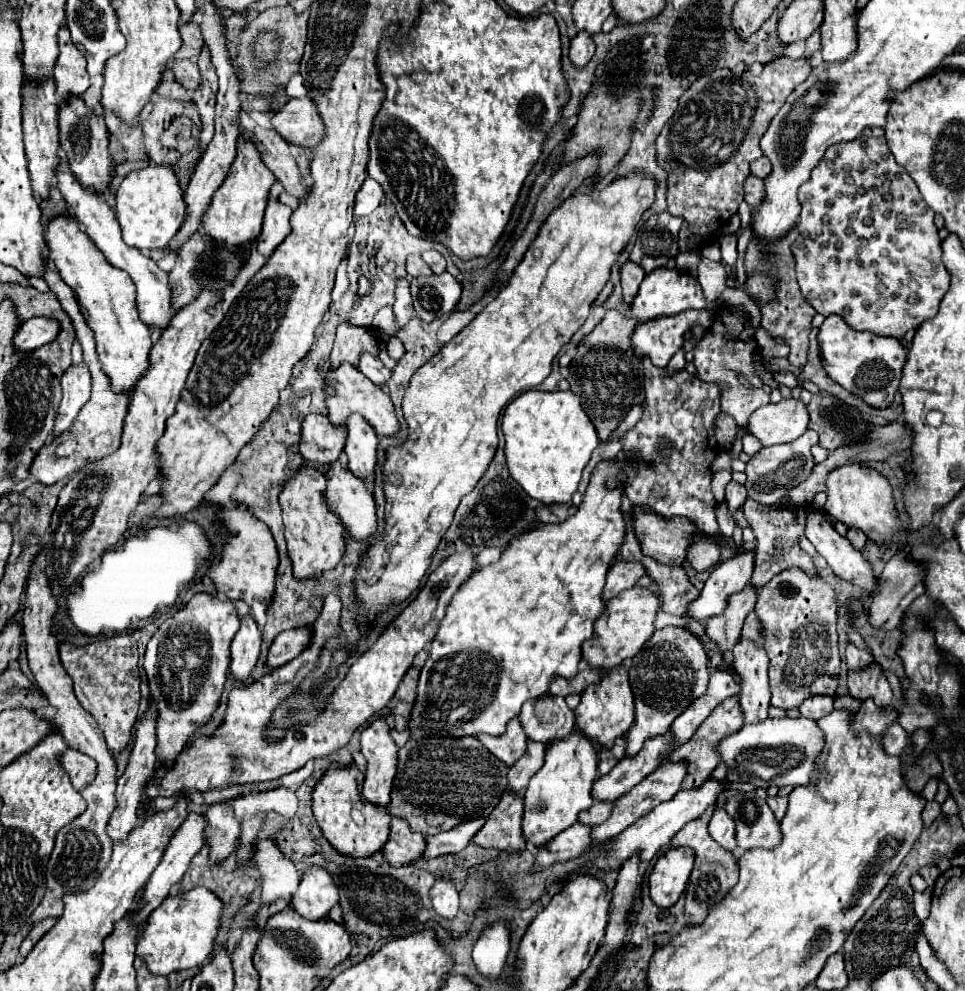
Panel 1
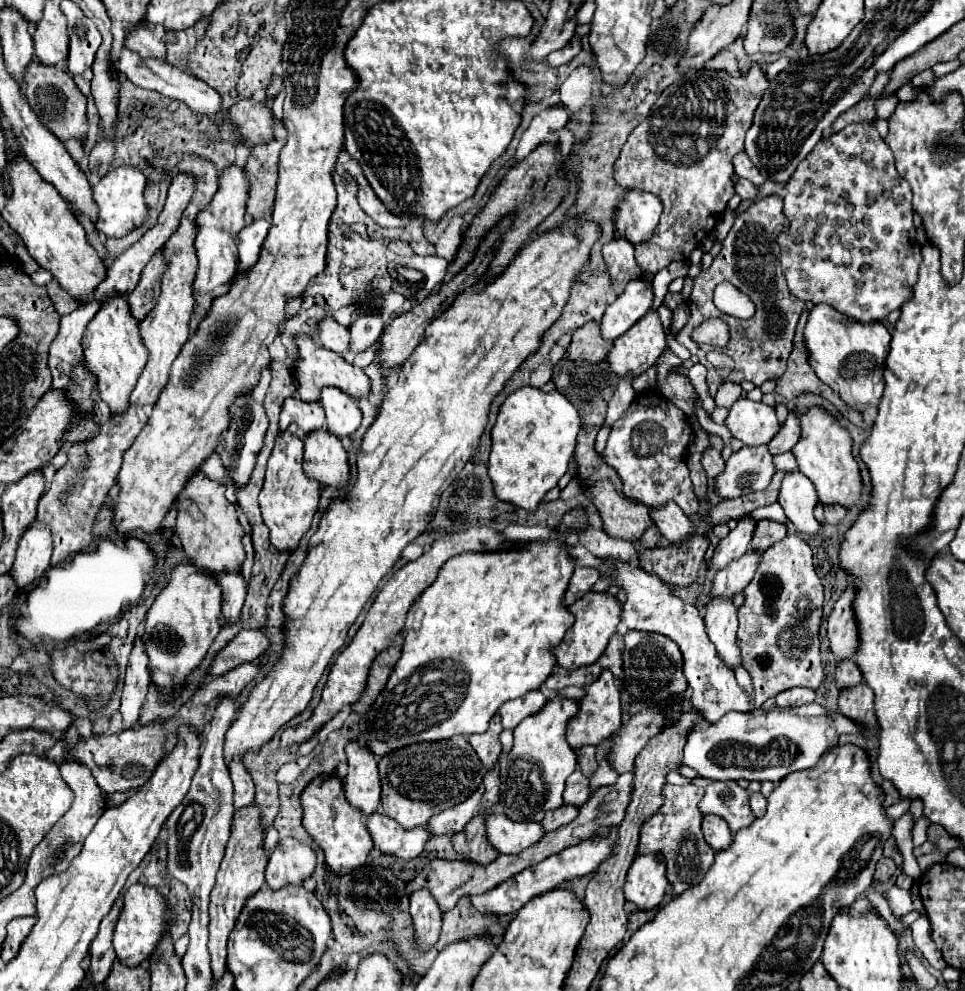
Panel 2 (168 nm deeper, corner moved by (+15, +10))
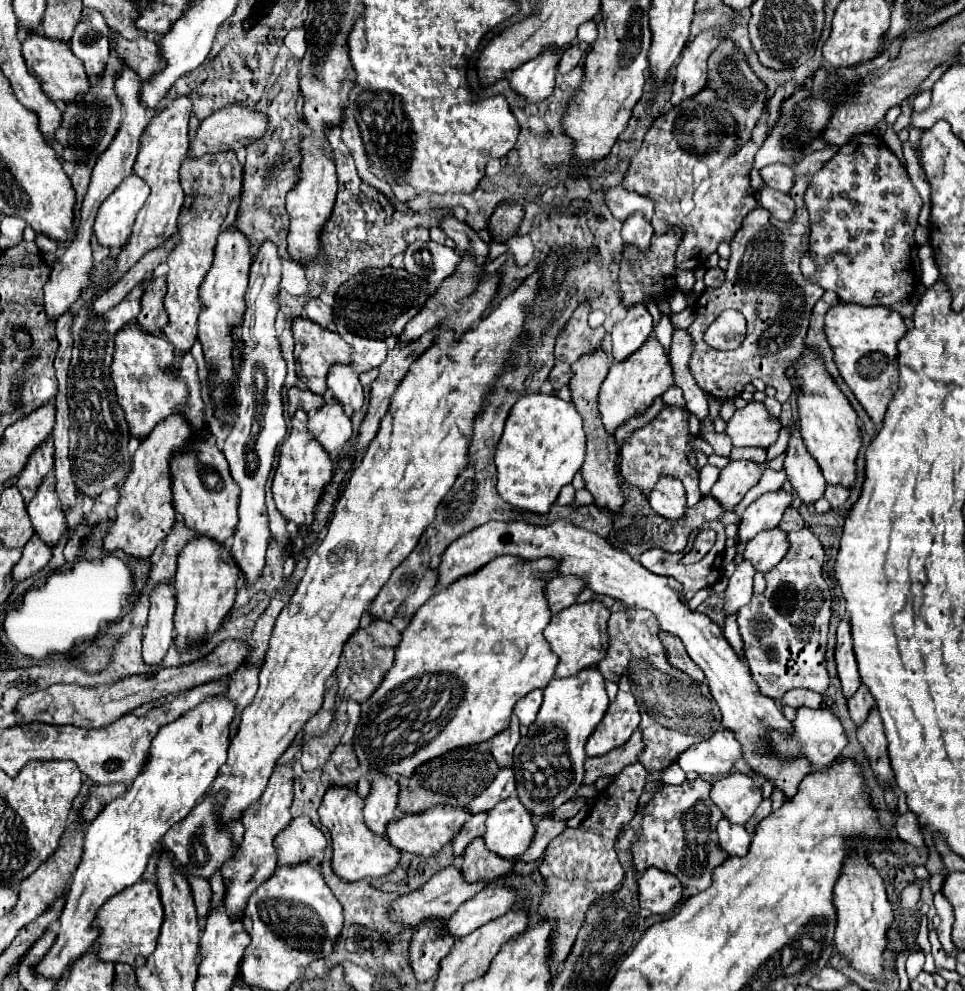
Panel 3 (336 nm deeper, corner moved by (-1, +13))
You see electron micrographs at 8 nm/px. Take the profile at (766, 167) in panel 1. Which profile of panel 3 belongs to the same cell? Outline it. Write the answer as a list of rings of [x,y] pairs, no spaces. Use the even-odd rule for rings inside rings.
[[[774,163],[774,165],[766,165],[760,169],[760,175],[764,179],[764,183],[772,189],[778,189],[782,193],[788,193],[788,189],[794,185],[794,171],[792,167]]]

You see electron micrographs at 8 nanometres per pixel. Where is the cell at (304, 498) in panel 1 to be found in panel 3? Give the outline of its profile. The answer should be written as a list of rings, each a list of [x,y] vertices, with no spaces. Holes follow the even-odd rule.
[[[298,409],[296,415],[292,417],[292,433],[286,437],[280,449],[280,463],[274,473],[272,481],[272,493],[276,501],[276,509],[286,521],[292,521],[298,529],[310,529],[314,523],[316,507],[332,481],[332,459],[324,449],[320,449],[320,443],[312,437],[308,431],[308,415]]]

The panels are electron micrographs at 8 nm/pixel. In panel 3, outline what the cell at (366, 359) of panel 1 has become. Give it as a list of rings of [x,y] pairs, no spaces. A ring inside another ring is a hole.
[[[312,299],[312,301],[308,301],[306,303],[306,313],[308,313],[308,317],[314,321],[314,323],[318,323],[322,329],[336,329],[336,325],[334,325],[334,311],[328,307],[328,305],[324,305],[320,299]]]

